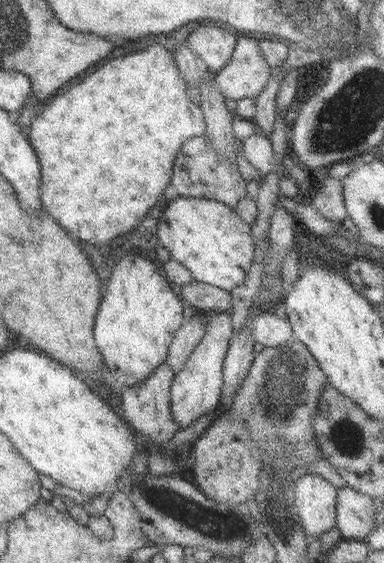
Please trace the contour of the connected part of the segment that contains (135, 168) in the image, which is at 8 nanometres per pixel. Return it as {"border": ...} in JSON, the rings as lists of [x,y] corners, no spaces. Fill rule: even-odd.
{"border":[[[154,44],[154,46],[150,46],[142,52],[134,52],[130,56],[116,58],[110,64],[106,64],[100,70],[90,74],[90,76],[82,76],[82,79],[80,84],[71,87],[72,90],[68,90],[66,94],[60,94],[48,108],[44,107],[36,120],[32,120],[30,140],[37,149],[38,155],[42,156],[40,158],[44,172],[42,198],[45,207],[50,213],[54,214],[60,224],[64,224],[71,233],[74,232],[75,236],[80,236],[80,238],[84,238],[88,242],[94,242],[94,244],[104,248],[116,236],[122,236],[122,234],[138,228],[142,224],[142,220],[148,216],[148,212],[162,200],[168,186],[173,184],[178,156],[185,148],[186,140],[207,135],[208,120],[206,120],[203,108],[190,98],[188,81],[178,66],[176,56],[164,44]]]}

